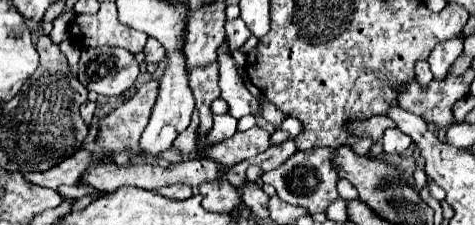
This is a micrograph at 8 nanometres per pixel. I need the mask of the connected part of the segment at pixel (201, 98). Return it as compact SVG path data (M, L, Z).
M218 61L202 67L190 67L188 69L190 87L196 99L196 109L200 111L200 127L198 135L204 135L212 129L212 111L210 105L214 99L220 97L218 87Z

